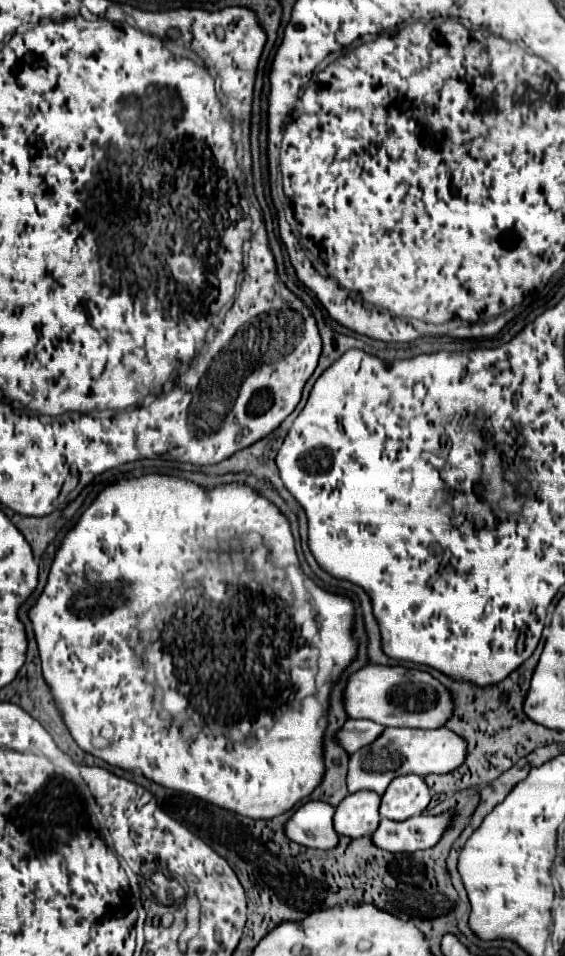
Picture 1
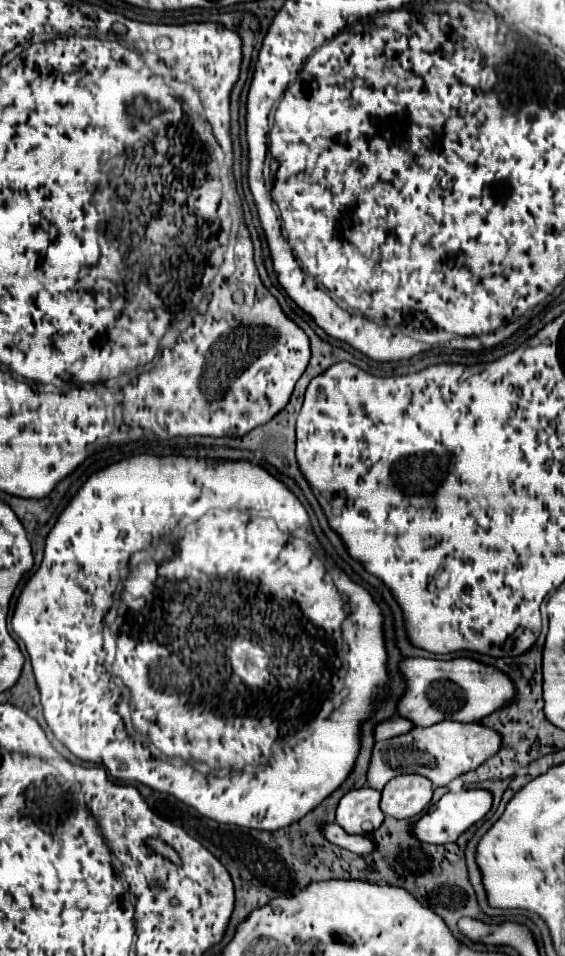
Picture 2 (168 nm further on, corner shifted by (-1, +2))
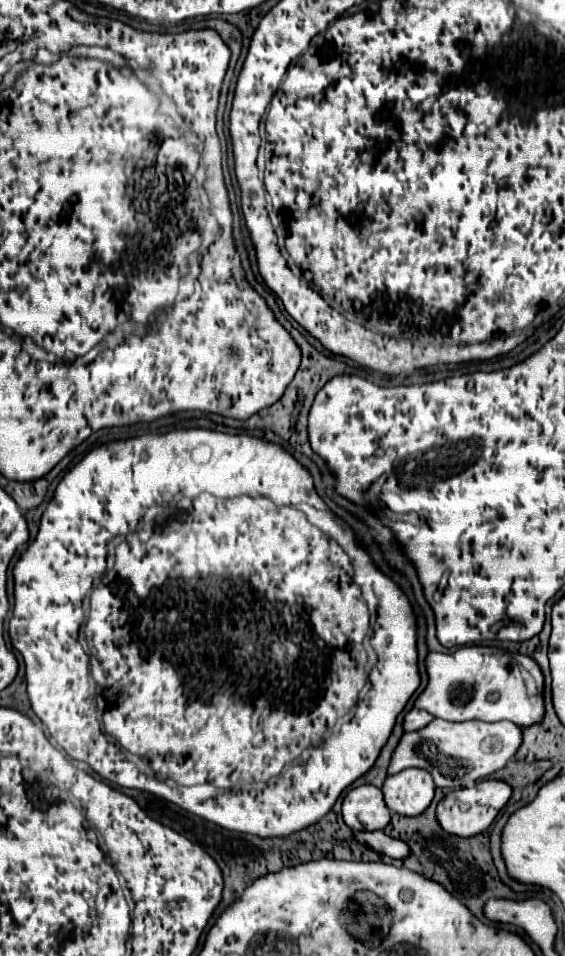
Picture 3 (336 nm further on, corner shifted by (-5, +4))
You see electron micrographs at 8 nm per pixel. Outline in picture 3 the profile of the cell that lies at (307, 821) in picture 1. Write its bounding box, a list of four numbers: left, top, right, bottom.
[355,830,411,858]

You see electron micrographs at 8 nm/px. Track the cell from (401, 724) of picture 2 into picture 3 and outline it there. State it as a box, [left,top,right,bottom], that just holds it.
[403,708,433,732]

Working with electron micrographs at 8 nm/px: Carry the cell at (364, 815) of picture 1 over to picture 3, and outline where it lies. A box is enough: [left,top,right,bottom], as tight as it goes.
[343,786,389,832]

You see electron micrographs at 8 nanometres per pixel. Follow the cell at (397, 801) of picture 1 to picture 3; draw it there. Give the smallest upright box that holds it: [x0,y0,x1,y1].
[383,768,435,816]

